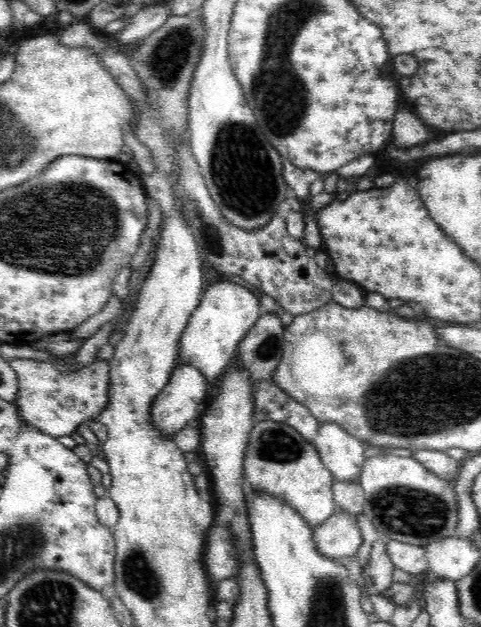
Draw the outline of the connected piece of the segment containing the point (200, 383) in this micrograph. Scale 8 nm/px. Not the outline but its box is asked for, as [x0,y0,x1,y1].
[151,365,209,438]

